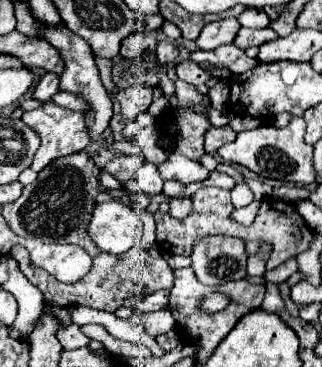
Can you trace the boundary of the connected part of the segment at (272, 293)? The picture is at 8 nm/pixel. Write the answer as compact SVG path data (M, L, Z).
M266 282L266 294L262 308L271 313L285 309L285 303L280 295L277 285Z

